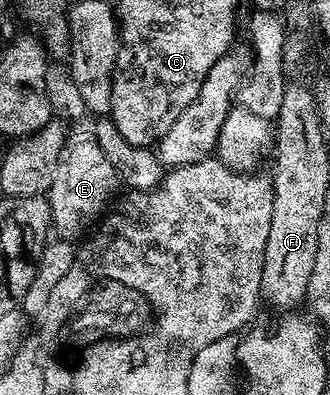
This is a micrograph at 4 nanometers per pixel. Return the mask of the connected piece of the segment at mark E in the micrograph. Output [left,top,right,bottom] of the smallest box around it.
[46,131,119,241]

